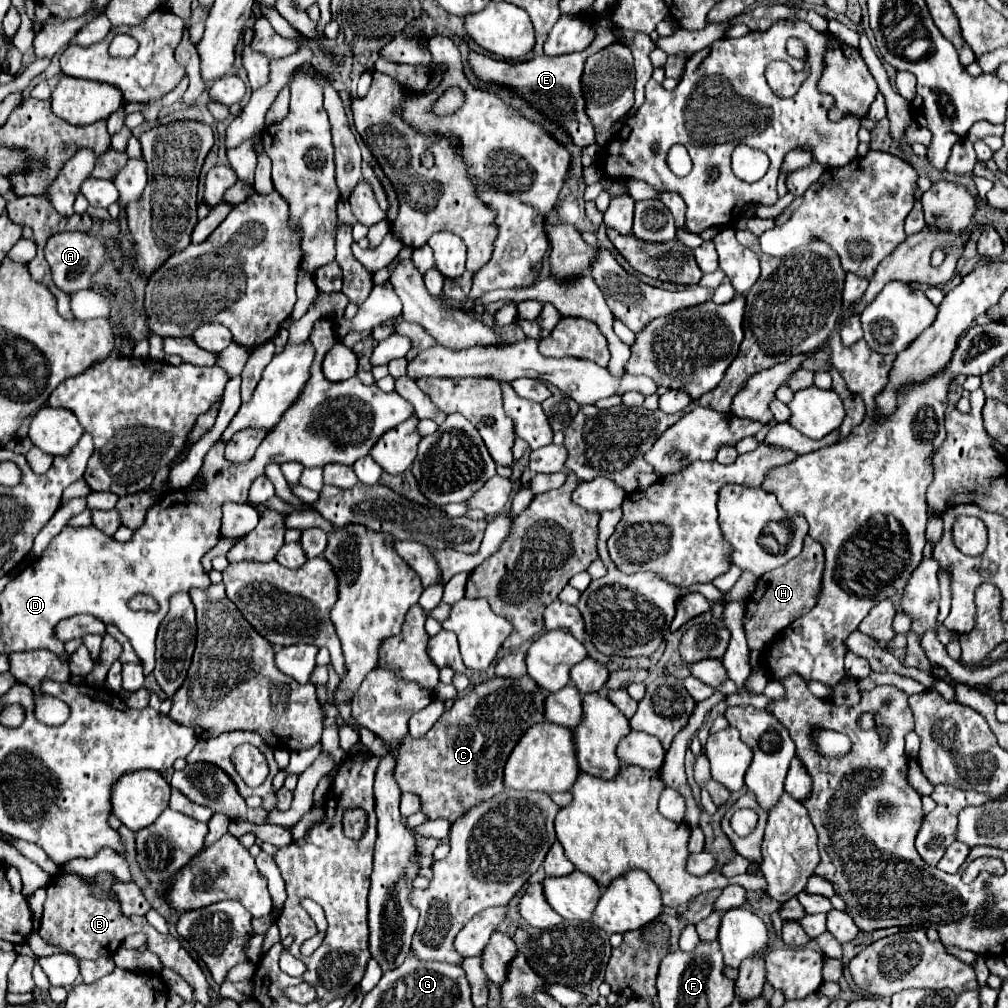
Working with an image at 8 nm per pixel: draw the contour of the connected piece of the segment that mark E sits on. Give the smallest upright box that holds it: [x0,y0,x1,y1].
[468,18,618,147]

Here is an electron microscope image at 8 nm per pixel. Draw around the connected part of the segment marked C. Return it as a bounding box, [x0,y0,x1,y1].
[394,675,546,819]

